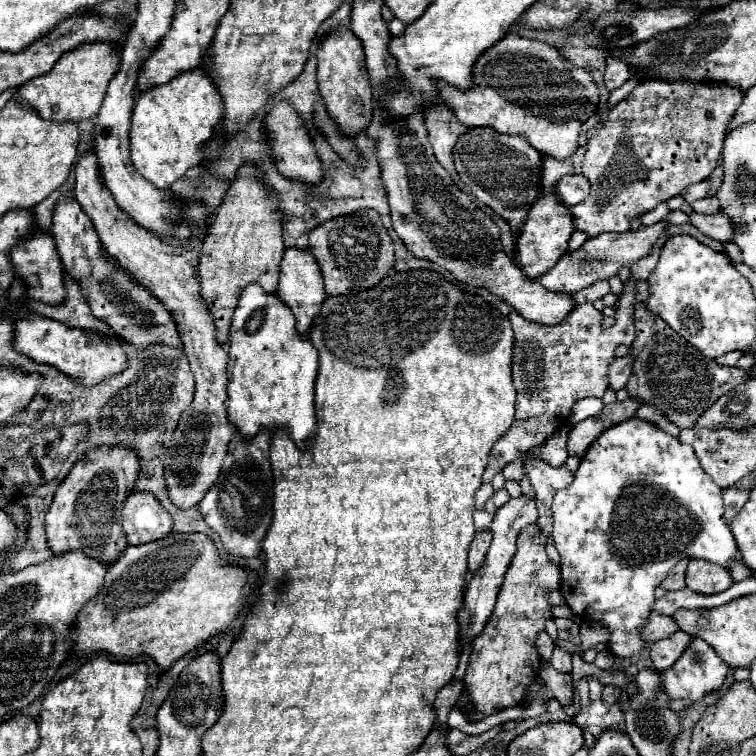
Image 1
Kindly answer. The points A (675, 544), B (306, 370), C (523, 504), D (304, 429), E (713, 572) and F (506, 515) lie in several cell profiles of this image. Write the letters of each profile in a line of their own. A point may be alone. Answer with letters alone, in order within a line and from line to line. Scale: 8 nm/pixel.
A
B D
C F
E

